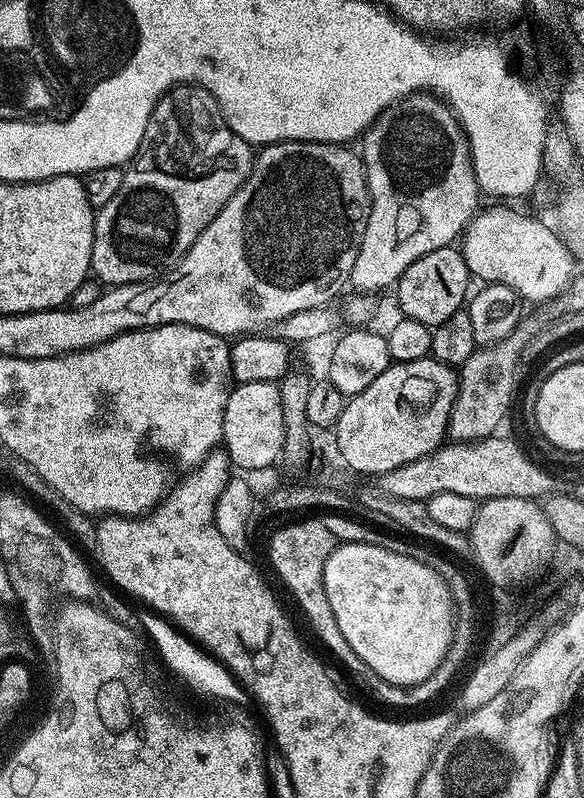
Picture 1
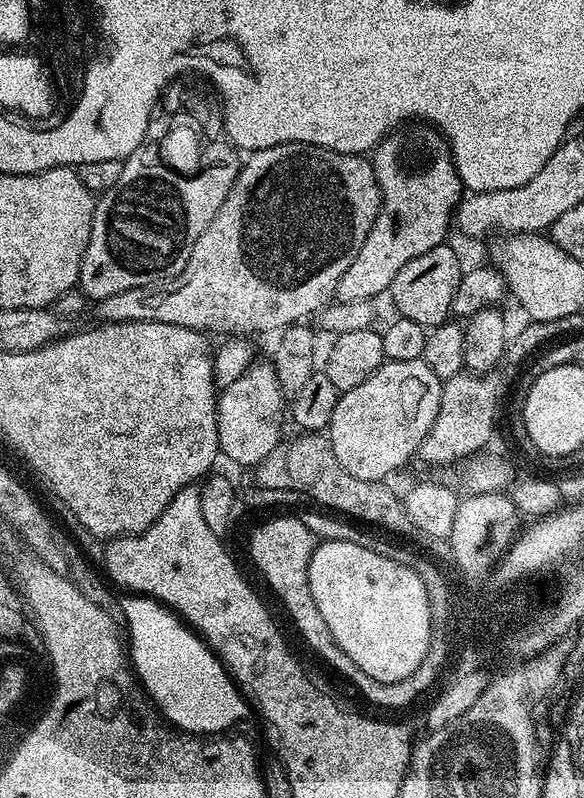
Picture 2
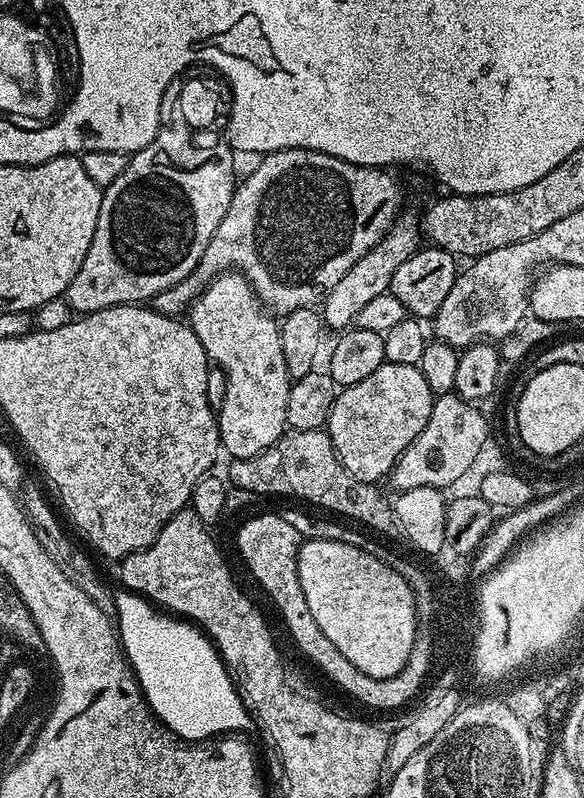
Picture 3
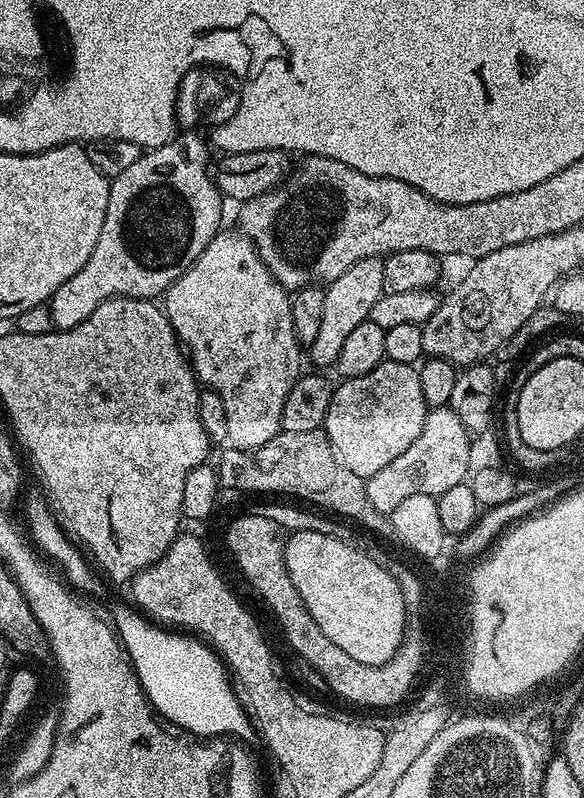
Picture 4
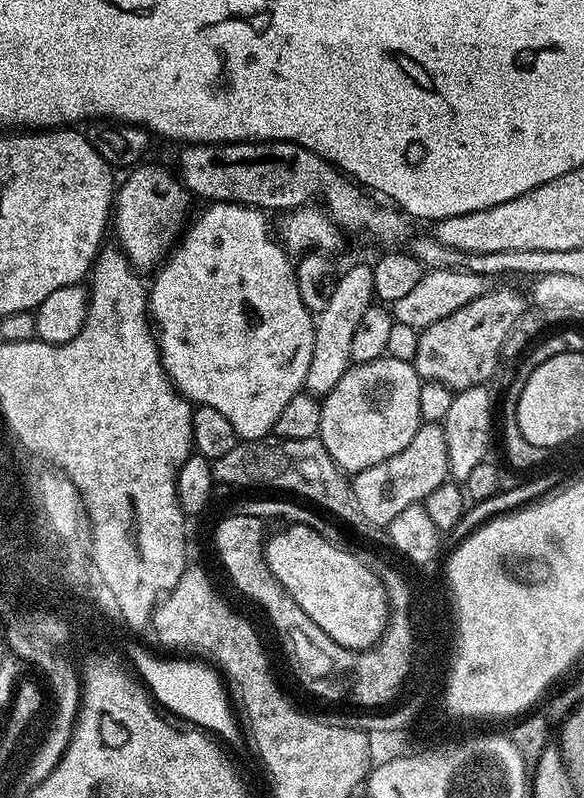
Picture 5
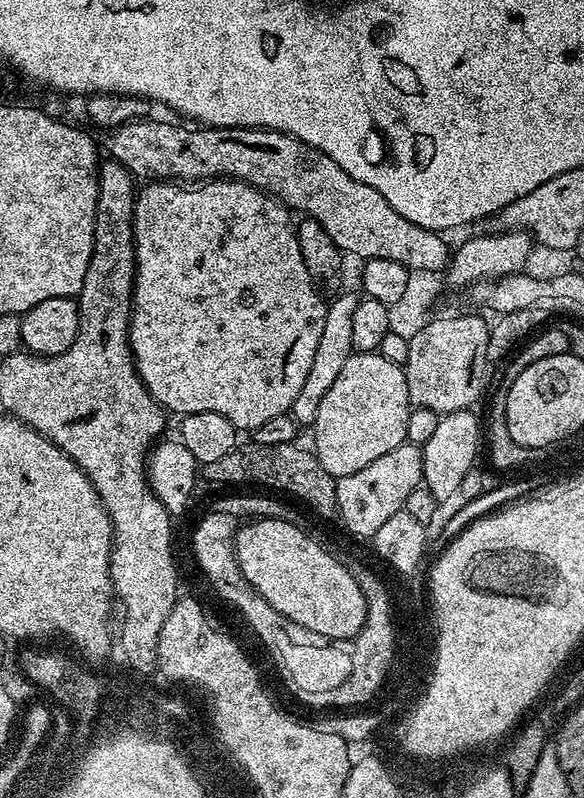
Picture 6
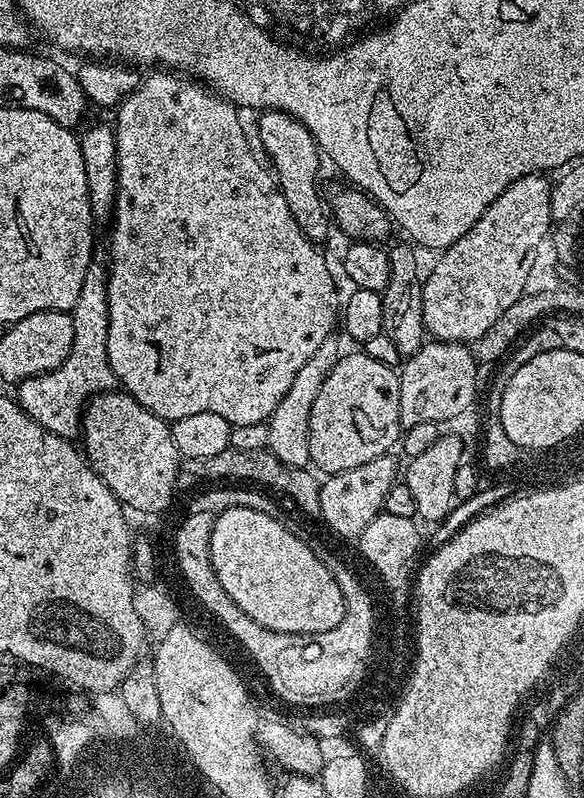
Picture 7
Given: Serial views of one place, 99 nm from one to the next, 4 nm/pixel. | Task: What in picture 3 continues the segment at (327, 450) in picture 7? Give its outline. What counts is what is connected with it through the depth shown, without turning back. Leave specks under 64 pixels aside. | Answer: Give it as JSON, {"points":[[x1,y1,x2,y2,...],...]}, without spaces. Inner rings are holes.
{"points":[[386,362,378,370,374,370,370,378,362,378,362,382,354,382,337,391,336,401,326,425,331,447,335,448,336,455,340,457,350,475,359,480,380,482,383,476,385,479,395,468,400,455,420,437,420,431,428,424,433,403,434,393,417,365,398,366]]}

